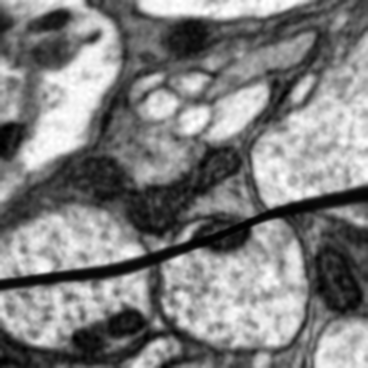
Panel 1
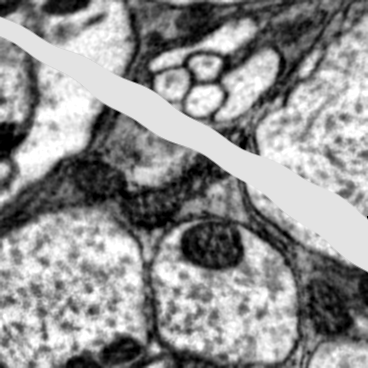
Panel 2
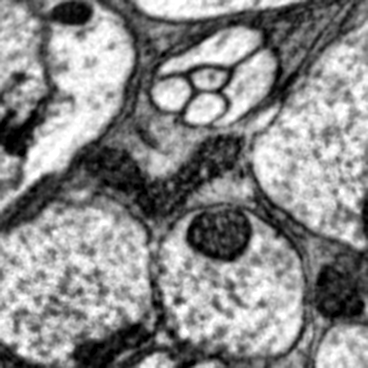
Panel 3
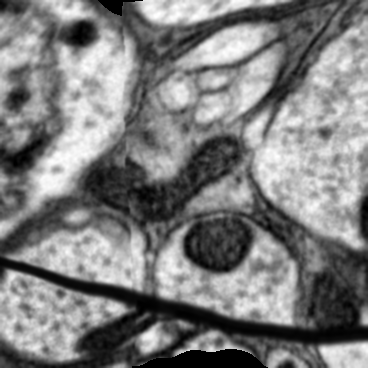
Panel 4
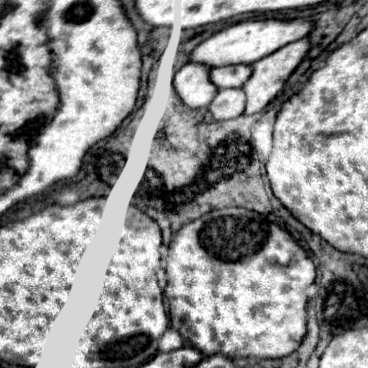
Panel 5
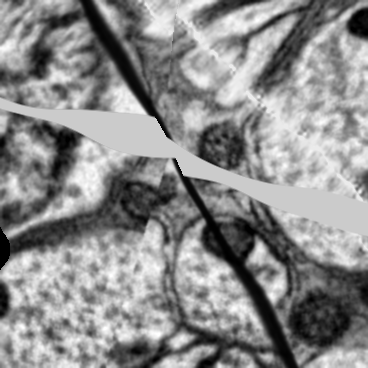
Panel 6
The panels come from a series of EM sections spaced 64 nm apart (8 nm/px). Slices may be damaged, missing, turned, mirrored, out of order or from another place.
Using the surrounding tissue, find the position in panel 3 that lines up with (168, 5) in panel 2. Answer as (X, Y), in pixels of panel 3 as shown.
(160, 18)

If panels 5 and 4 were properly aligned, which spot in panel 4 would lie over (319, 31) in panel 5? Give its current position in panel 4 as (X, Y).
(305, 27)

